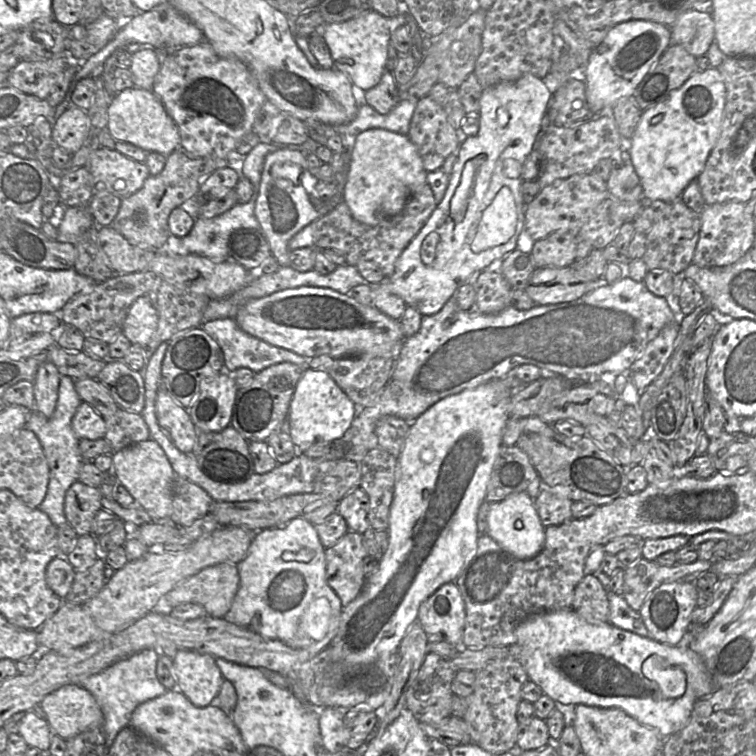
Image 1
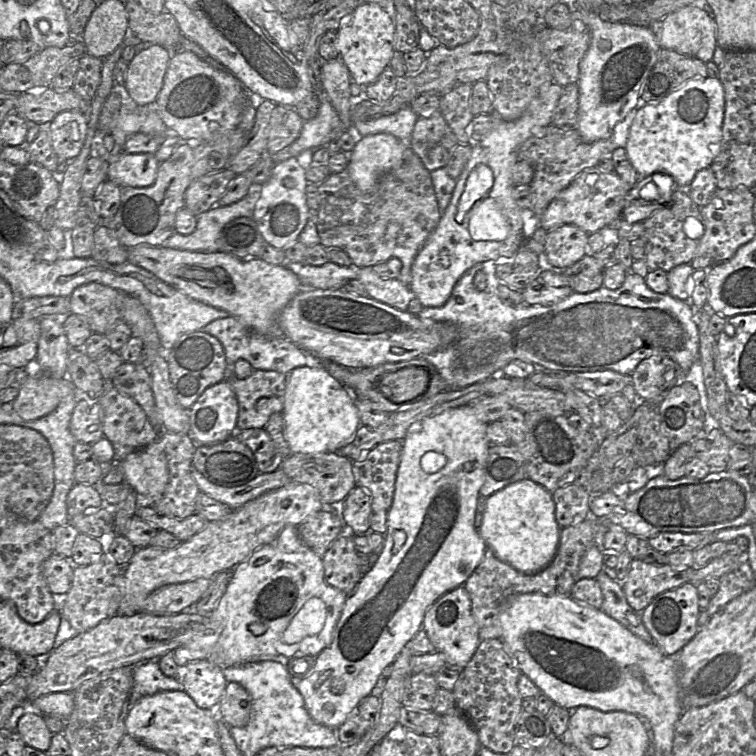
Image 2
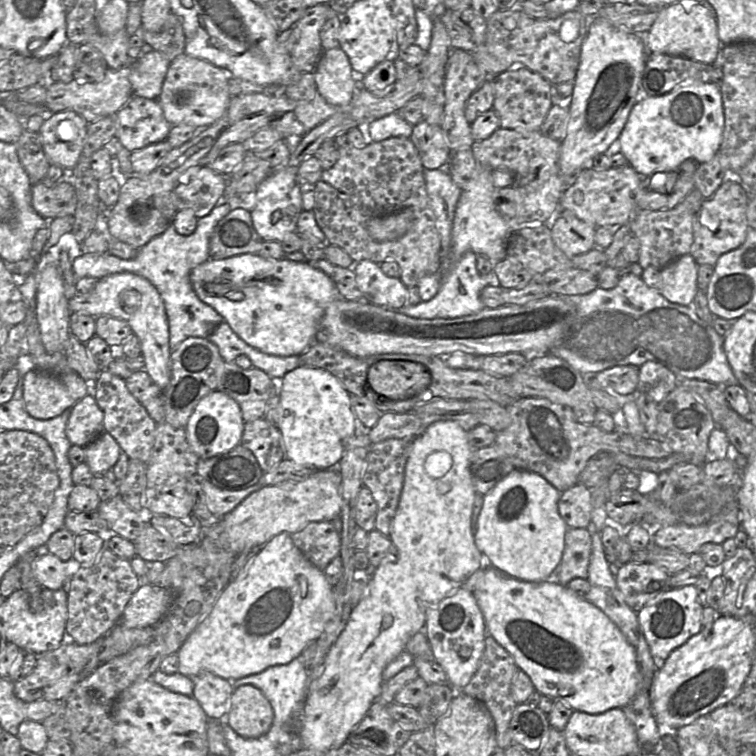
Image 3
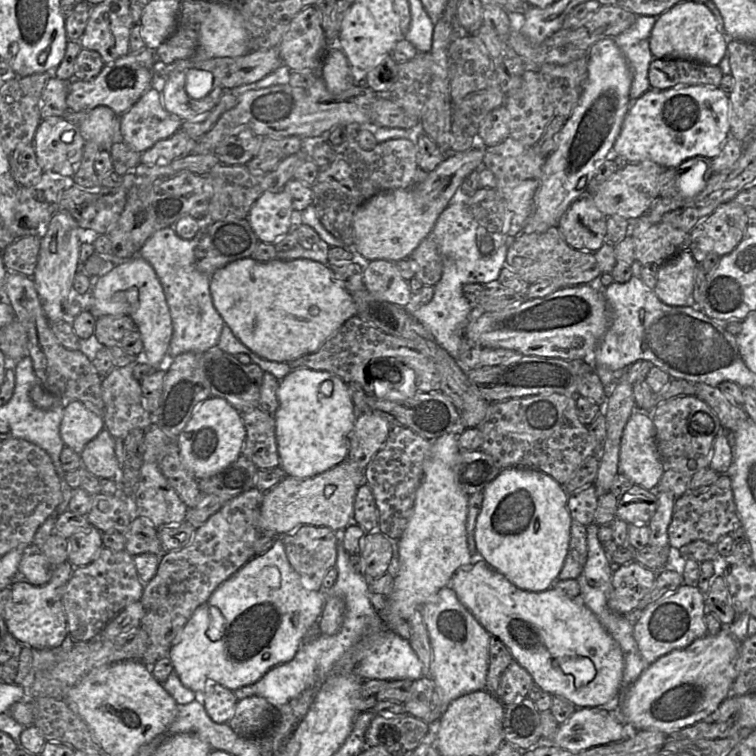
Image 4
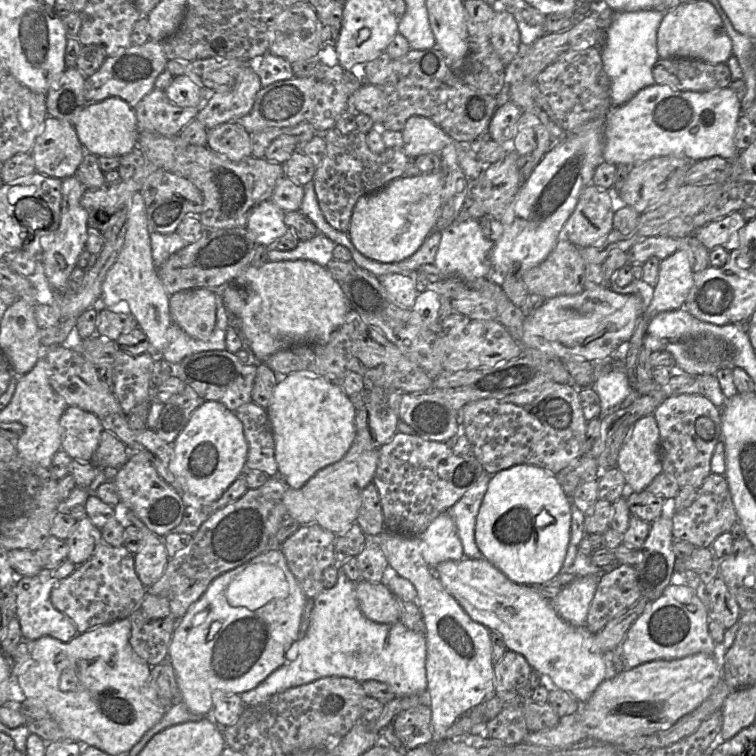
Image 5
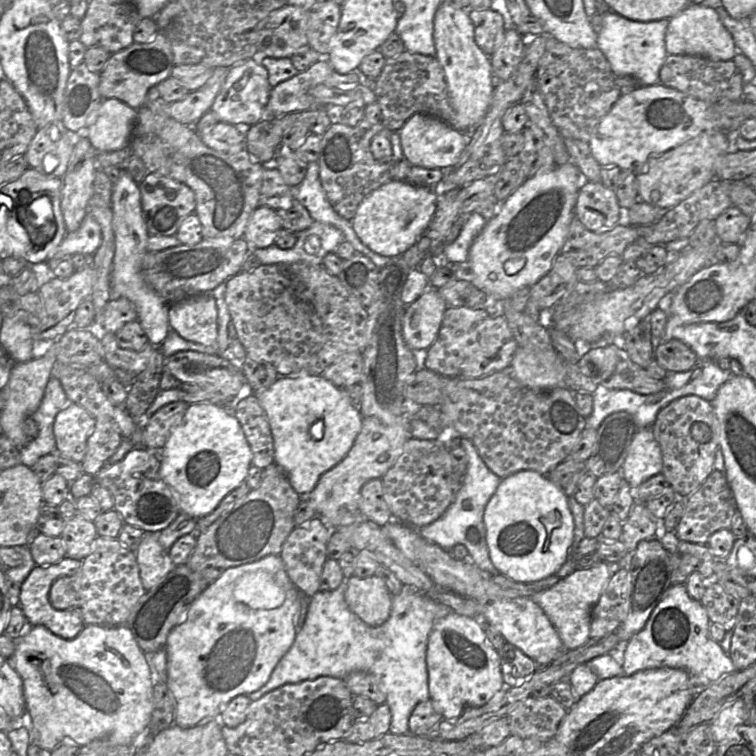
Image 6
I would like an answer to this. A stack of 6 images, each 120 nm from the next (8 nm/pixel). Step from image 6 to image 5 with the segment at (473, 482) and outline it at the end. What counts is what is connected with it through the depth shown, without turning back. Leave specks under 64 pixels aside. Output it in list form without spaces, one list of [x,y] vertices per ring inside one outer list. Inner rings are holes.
[[[484,471],[476,485],[468,490],[448,511],[455,523],[464,555],[467,558],[482,559],[484,557],[475,541],[475,525],[491,477],[491,474]]]

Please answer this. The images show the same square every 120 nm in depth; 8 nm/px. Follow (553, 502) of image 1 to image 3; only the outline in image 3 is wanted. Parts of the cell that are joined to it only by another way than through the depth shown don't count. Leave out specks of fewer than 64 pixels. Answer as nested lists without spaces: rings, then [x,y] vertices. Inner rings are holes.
[[[582,484],[561,493],[558,511],[568,528],[585,528],[591,522],[591,490]]]

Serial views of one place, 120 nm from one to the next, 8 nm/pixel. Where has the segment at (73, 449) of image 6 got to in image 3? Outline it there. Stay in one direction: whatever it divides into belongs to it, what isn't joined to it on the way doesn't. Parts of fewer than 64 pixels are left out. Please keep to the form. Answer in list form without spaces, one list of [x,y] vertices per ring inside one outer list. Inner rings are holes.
[[[89,393],[71,407],[66,435],[72,445],[85,447],[104,430],[104,413],[93,393]]]

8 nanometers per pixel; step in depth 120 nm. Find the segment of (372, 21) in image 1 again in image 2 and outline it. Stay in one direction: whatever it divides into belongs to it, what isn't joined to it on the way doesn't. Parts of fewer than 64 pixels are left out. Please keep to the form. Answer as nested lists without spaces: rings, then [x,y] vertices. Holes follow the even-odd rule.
[[[364,2],[341,19],[336,33],[338,57],[348,68],[351,82],[367,86],[376,81],[389,65],[395,50],[395,17],[376,3]]]

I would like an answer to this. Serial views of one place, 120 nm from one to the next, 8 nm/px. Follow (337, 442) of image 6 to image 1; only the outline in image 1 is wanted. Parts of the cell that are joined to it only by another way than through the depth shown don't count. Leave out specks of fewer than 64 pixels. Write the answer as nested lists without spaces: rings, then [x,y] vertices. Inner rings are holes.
[[[308,368],[294,391],[286,429],[292,442],[301,452],[314,444],[341,439],[356,417],[357,408],[327,372]]]

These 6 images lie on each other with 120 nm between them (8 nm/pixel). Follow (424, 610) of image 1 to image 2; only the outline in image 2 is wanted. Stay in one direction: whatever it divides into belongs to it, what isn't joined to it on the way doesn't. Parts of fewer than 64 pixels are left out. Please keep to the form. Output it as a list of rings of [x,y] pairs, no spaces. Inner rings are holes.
[[[464,586],[445,593],[427,609],[422,630],[426,632],[435,651],[445,655],[449,667],[461,670],[467,666],[481,640],[472,614],[471,600]]]

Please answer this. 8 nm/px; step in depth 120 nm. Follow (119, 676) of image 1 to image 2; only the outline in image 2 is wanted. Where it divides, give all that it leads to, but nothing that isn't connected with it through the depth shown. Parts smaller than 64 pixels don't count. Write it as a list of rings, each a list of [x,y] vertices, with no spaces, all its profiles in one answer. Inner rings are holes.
[[[149,660],[133,666],[133,686],[130,695],[130,706],[142,697],[160,691],[183,691],[184,685],[177,677],[165,676],[157,660]]]

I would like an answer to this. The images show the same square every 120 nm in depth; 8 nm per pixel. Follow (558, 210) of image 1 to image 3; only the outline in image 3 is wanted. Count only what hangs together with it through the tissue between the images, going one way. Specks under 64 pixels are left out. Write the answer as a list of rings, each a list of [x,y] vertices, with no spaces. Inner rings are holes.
[[[630,165],[607,170],[594,167],[583,169],[563,193],[560,211],[570,211],[595,227],[620,227],[629,224],[637,211],[635,200],[641,180],[642,177]]]

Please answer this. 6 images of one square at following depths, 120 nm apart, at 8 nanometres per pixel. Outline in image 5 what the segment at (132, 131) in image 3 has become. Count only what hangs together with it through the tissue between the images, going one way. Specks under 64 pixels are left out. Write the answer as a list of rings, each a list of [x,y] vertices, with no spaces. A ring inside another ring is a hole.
[[[154,88],[135,107],[139,131],[151,131],[172,137],[196,118],[198,107],[173,104],[165,91]]]

